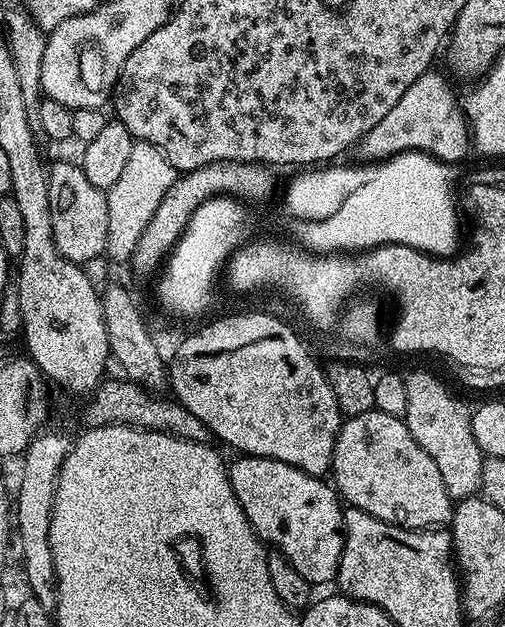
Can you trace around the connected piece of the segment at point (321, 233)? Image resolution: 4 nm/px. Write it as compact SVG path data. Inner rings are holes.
M408 151L396 155L400 162L393 158L387 160L392 163L388 170L380 174L376 180L357 189L336 214L322 221L310 221L300 225L293 225L284 236L301 249L317 254L332 254L345 252L359 252L382 245L402 245L414 247L424 253L435 254L436 257L453 257L460 244L458 244L458 216L452 180L455 170L451 165L441 162L429 154L419 151Z

